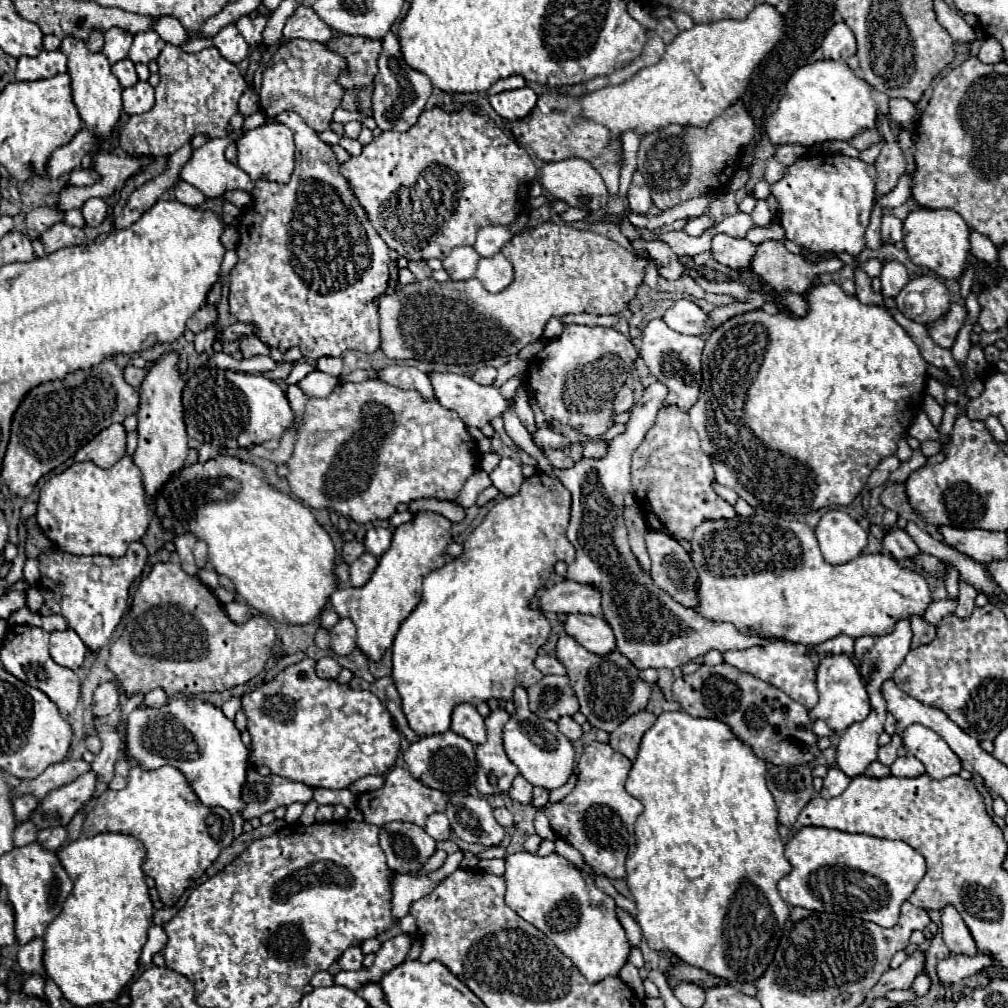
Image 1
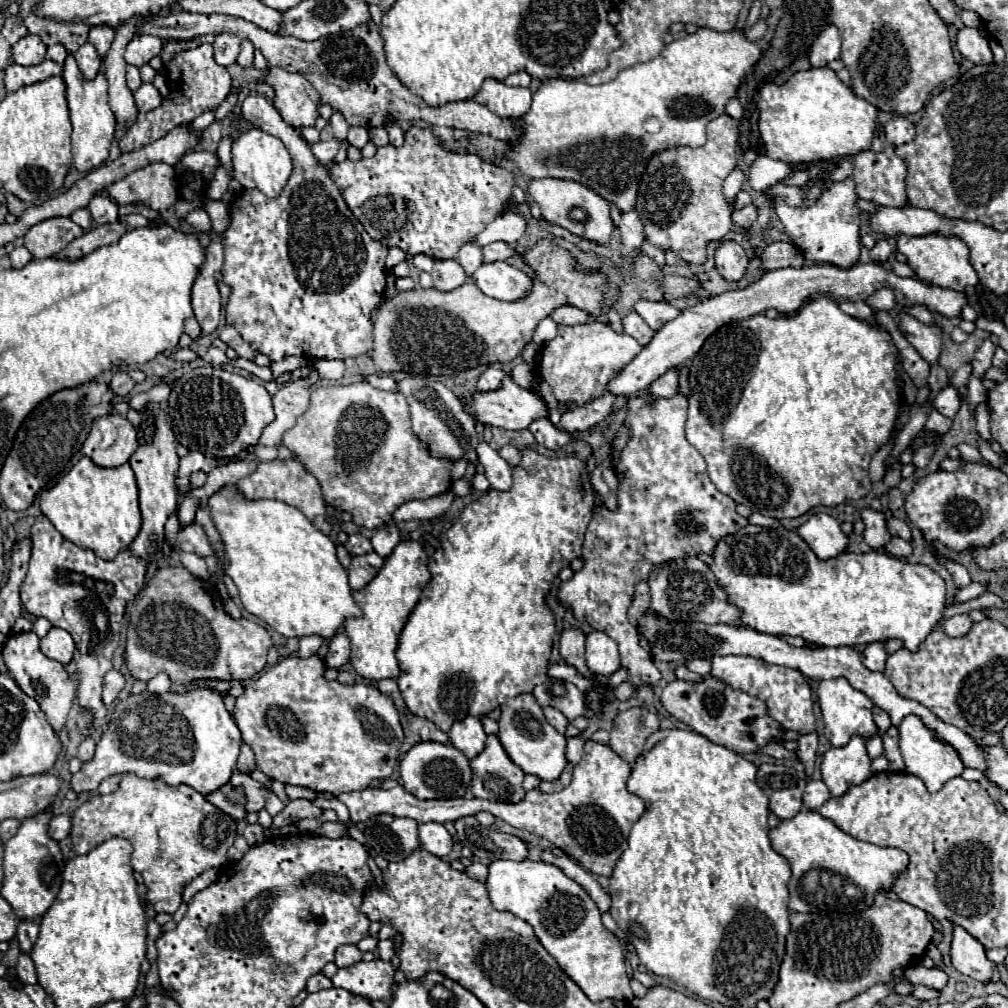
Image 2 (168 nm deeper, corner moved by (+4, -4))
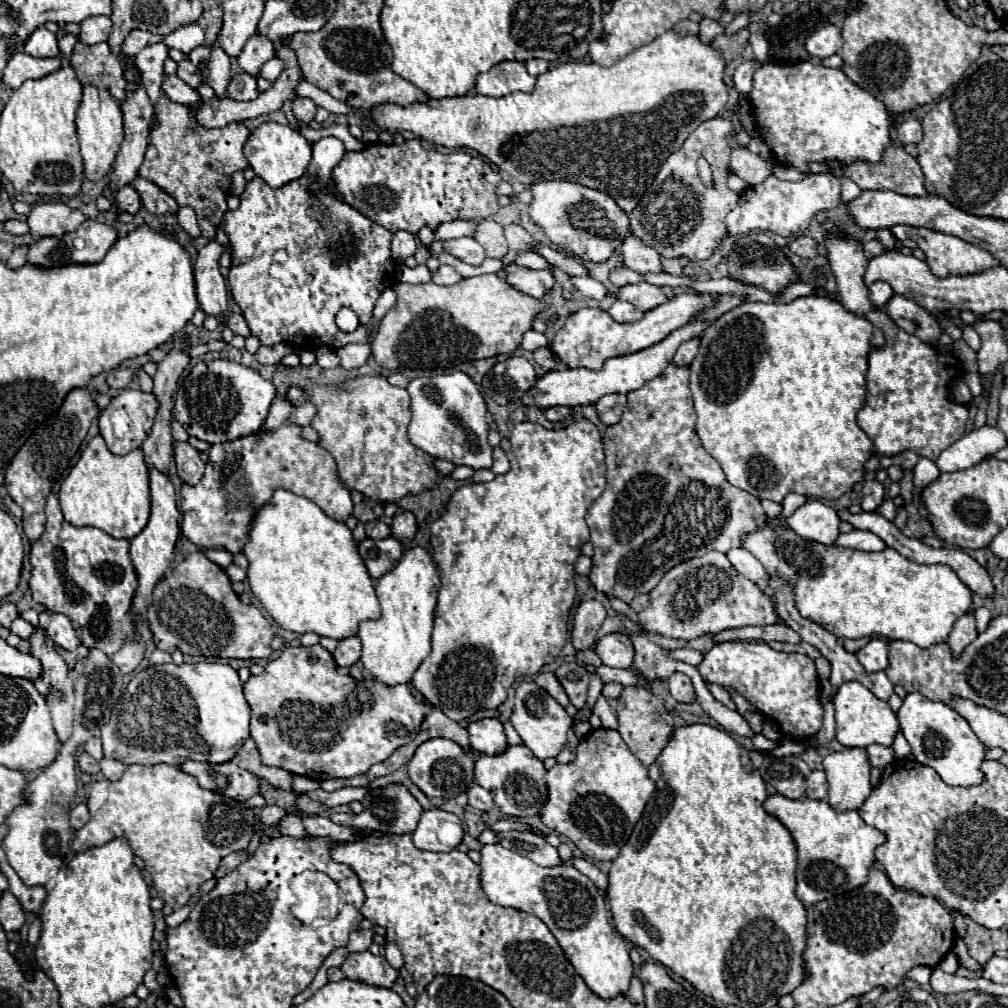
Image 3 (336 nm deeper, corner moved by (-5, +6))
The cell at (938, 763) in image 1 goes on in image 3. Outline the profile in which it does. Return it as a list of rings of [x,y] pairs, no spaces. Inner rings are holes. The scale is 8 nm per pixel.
[[[908,693],[896,717],[900,723],[900,731],[910,743],[916,761],[936,769],[944,783],[960,787],[972,787],[982,783],[984,773],[980,771],[980,765],[984,761],[986,747],[982,745],[982,741],[978,741],[968,721],[952,707],[942,701],[930,701],[922,693]]]

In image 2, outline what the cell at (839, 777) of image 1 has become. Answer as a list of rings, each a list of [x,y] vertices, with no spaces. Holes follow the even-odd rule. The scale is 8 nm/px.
[[[809,781],[807,783],[805,795],[803,795],[803,805],[807,809],[817,809],[829,799],[831,799],[831,793],[829,793],[829,789],[827,789],[827,785],[823,781]]]

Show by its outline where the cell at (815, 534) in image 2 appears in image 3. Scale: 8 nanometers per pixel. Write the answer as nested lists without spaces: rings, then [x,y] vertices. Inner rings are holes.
[[[808,499],[790,517],[786,517],[786,525],[800,537],[818,541],[822,545],[832,545],[840,535],[840,519],[836,511],[816,499]]]

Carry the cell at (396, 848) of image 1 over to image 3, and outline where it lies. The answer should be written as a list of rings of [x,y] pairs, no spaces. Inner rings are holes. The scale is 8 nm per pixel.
[[[388,783],[384,787],[372,787],[370,793],[366,793],[366,797],[362,799],[362,805],[364,805],[364,811],[360,815],[330,813],[330,819],[334,823],[340,823],[356,831],[382,831],[386,835],[402,835],[402,833],[412,833],[422,815],[422,807],[418,799],[402,783]]]

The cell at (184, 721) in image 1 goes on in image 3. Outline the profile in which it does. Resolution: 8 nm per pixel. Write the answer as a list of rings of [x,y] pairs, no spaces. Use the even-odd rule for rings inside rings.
[[[166,663],[150,665],[134,675],[124,695],[112,709],[110,721],[102,727],[104,757],[118,759],[124,765],[170,763],[180,765],[186,759],[226,763],[250,737],[250,705],[242,693],[238,671],[226,663]]]

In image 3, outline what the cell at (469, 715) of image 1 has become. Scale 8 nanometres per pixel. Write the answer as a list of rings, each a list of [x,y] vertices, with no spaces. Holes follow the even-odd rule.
[[[482,719],[482,721],[474,721],[468,725],[468,733],[470,733],[470,743],[478,753],[502,753],[502,749],[508,747],[506,735],[504,735],[504,725],[494,719]]]

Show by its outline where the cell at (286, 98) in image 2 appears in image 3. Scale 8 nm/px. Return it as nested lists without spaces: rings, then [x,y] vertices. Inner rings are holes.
[[[296,99],[292,105],[292,113],[302,125],[308,125],[316,115],[316,105],[312,99]]]

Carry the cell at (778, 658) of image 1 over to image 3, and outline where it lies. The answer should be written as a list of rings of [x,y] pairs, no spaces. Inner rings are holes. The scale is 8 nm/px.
[[[734,641],[734,643],[718,643],[714,645],[702,659],[700,665],[696,665],[700,671],[704,683],[716,683],[722,685],[724,689],[734,689],[738,691],[744,699],[750,701],[752,707],[762,711],[768,719],[776,721],[780,725],[780,731],[786,737],[792,739],[810,739],[818,733],[822,727],[822,705],[820,705],[820,683],[818,683],[818,673],[814,667],[814,661],[808,655],[802,653],[780,653],[768,647],[762,641]]]

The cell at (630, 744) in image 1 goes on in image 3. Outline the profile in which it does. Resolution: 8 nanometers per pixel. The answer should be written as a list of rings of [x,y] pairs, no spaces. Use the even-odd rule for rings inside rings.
[[[624,687],[624,691],[618,697],[616,711],[618,711],[618,733],[622,735],[624,743],[642,761],[644,767],[650,767],[670,741],[670,735],[674,731],[672,715],[666,711],[664,703],[644,687]]]

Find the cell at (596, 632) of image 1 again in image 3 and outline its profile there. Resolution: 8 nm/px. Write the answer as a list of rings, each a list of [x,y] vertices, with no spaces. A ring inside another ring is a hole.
[[[610,633],[602,637],[596,645],[596,653],[608,667],[630,669],[634,663],[634,645],[624,633]]]

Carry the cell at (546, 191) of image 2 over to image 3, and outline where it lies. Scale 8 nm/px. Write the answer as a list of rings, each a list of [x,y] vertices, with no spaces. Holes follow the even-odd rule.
[[[540,181],[530,187],[532,203],[528,205],[530,219],[546,233],[546,237],[560,249],[576,257],[602,263],[628,237],[628,215],[606,193],[570,183],[570,181]]]

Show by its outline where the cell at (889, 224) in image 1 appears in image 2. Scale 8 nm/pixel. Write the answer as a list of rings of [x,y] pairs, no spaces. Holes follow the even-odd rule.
[[[879,239],[879,241],[875,243],[875,247],[869,251],[869,255],[871,255],[873,261],[883,263],[885,259],[889,259],[889,255],[891,255],[893,251],[895,251],[895,245],[889,243],[889,239]]]

